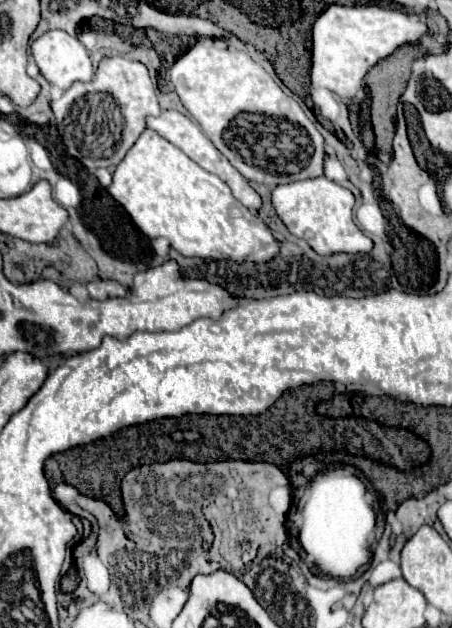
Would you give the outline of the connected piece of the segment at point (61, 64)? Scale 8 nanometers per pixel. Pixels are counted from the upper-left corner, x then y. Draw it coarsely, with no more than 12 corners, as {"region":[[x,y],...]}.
{"region":[[59,29],[31,43],[41,75],[67,89],[91,81],[85,45]]}

